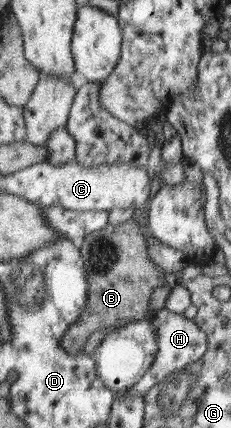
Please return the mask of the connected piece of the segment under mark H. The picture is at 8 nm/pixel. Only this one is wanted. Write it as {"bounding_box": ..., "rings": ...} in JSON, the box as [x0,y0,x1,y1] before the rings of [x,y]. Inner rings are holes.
{"bounding_box":[128,308,208,396],"rings":[[[159,308],[147,319],[151,323],[157,339],[159,339],[159,350],[148,372],[132,387],[128,388],[131,396],[146,395],[153,387],[164,382],[165,379],[179,374],[189,365],[199,361],[208,350],[206,334],[197,326],[194,320],[185,318],[183,313],[177,314],[177,312],[171,312],[167,308]]]}

